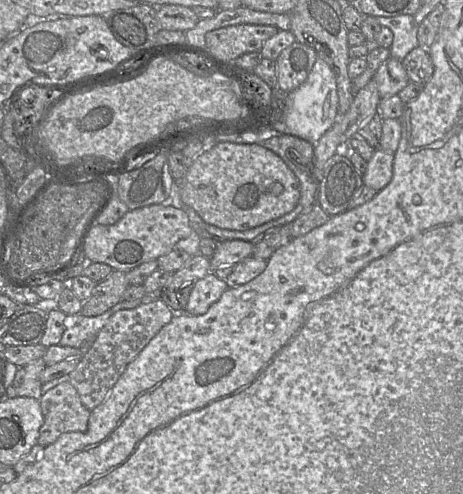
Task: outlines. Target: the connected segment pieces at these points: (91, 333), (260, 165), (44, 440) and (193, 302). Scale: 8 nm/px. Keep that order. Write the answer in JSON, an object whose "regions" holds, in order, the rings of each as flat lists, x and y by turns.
{"regions":[[[142,299,122,300,96,317,86,317,81,314,66,315,64,319,65,331,59,345,83,349,84,354,113,314,120,310,136,308,141,304,143,304]],[[222,142,206,148,204,152,193,160,185,176,179,182,179,192,182,203,193,208,206,223,222,229,245,231,291,212,300,199,300,183,294,172,287,166,283,159,273,151,258,144]],[[63,382,43,393,39,402,44,422,39,430,38,444,44,448,62,434,87,429,91,411,82,404,70,382]],[[214,272,194,283,186,306,186,312,190,315,202,315,210,306,218,301,228,285,225,280,218,278]]]}

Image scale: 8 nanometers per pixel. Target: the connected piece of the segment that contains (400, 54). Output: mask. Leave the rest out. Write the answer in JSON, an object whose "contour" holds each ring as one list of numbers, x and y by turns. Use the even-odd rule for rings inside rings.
{"contour":[[413,15,380,16,377,17,377,21,393,33,393,42,389,48,391,57,402,62,409,52,419,46,418,26,415,24]]}

